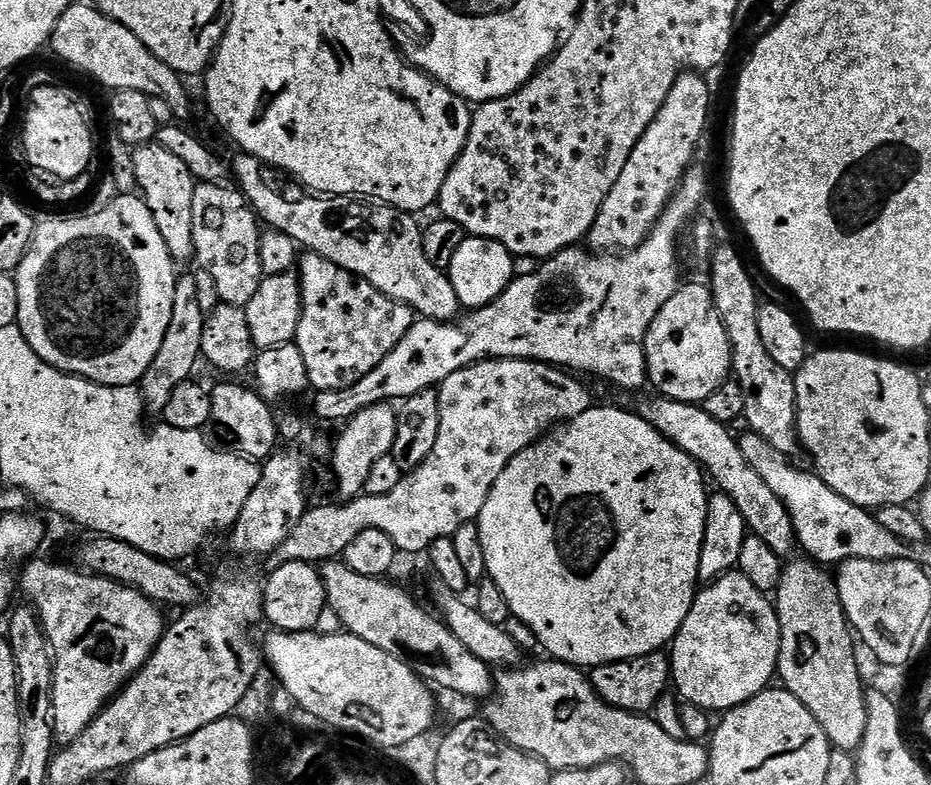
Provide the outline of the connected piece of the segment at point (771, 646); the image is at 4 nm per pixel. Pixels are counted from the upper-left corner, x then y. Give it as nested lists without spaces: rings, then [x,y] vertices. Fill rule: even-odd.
[[[727,572],[697,591],[692,609],[670,645],[671,683],[680,691],[681,701],[712,714],[723,714],[763,692],[773,683],[779,662],[780,626],[773,601],[744,572]]]

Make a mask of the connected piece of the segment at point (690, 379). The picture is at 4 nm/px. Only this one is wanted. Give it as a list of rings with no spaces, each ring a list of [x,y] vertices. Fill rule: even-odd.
[[[681,283],[666,306],[658,310],[644,339],[647,383],[653,384],[657,393],[680,403],[703,405],[729,379],[733,351],[733,341],[727,338],[711,287],[707,283]]]

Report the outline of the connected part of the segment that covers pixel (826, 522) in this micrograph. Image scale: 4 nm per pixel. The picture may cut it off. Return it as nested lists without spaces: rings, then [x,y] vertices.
[[[748,430],[745,433],[745,436],[741,435],[738,441],[746,462],[762,476],[766,485],[770,486],[774,494],[782,501],[792,519],[795,539],[798,541],[799,547],[804,547],[809,552],[805,553],[815,563],[821,566],[829,566],[828,564],[839,566],[848,559],[890,560],[902,559],[909,555],[909,545],[903,544],[898,538],[894,538],[894,534],[890,534],[890,530],[884,529],[882,522],[878,522],[869,509],[859,508],[854,502],[842,498],[842,494],[830,490],[830,486],[826,486],[826,482],[822,482],[815,471],[803,472],[802,469],[795,468],[792,465],[795,463],[789,457],[782,455],[778,450],[774,450],[774,446],[770,446],[770,442],[763,440],[757,432]]]

